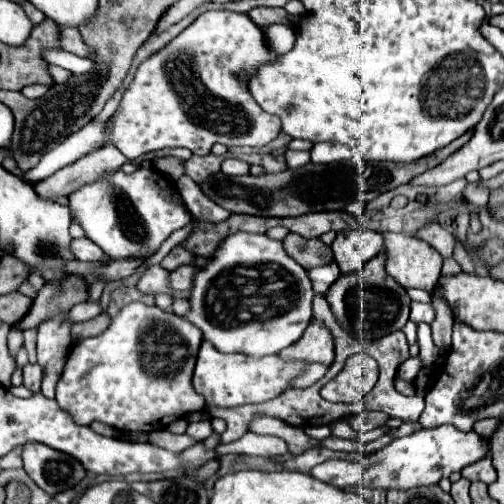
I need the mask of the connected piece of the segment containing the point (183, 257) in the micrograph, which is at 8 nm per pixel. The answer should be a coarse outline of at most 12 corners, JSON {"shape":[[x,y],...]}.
{"shape":[[177,244],[161,262],[169,272],[195,264],[195,254]]}

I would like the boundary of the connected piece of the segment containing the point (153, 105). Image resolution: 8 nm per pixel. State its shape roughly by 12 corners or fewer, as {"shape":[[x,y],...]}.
{"shape":[[203,12],[139,66],[103,124],[27,172],[107,140],[129,160],[265,146],[281,120],[237,82],[275,56],[247,14]]}

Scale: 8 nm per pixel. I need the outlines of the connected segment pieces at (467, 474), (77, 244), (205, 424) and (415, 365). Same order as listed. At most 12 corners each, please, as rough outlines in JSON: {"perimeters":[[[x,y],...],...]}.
{"perimeters":[[[489,456],[461,470],[467,480],[491,484],[497,478]],[[87,236],[73,240],[71,252],[83,262],[101,262],[105,252]],[[209,420],[191,422],[187,434],[205,440],[213,434]],[[409,358],[399,368],[399,378],[411,382],[421,370],[419,358]]]}

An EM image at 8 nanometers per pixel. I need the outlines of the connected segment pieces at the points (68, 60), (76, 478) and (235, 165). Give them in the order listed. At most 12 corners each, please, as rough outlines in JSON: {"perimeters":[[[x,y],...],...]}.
{"perimeters":[[[47,50],[45,60],[73,74],[87,74],[97,64],[65,50]],[[25,444],[29,478],[49,496],[87,474],[77,458],[45,444]],[[225,158],[221,172],[227,176],[249,174],[249,164]]]}

